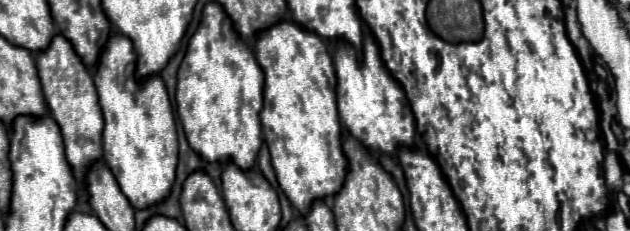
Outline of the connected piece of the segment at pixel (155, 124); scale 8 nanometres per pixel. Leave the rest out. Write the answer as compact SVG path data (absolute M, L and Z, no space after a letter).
M112 35L104 47L104 59L94 73L100 107L104 115L104 163L116 177L120 189L134 209L146 209L168 199L176 181L178 137L172 105L160 75L136 81L136 53L124 35Z

